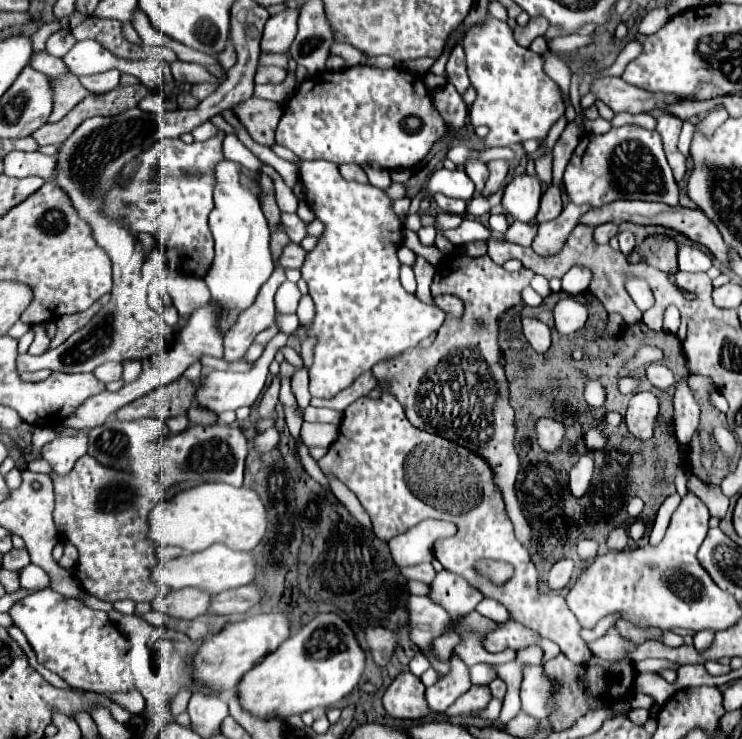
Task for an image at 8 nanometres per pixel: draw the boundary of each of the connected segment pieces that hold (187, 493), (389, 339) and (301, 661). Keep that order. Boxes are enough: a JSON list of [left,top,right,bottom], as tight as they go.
[[148,482,268,554],[298,160,446,398],[238,614,364,718]]

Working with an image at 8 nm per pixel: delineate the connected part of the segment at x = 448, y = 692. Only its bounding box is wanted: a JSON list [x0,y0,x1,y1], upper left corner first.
[426,656,470,714]

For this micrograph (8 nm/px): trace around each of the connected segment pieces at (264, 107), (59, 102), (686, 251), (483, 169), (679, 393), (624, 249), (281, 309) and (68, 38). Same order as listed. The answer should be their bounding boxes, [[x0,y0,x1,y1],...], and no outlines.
[[234,98,282,148],[48,74,90,122],[678,246,712,272],[464,158,488,192],[674,378,698,444],[618,232,634,256],[276,282,300,314],[48,30,76,58]]

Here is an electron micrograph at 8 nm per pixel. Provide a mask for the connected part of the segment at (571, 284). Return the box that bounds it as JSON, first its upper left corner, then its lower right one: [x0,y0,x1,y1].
[562,266,590,294]

